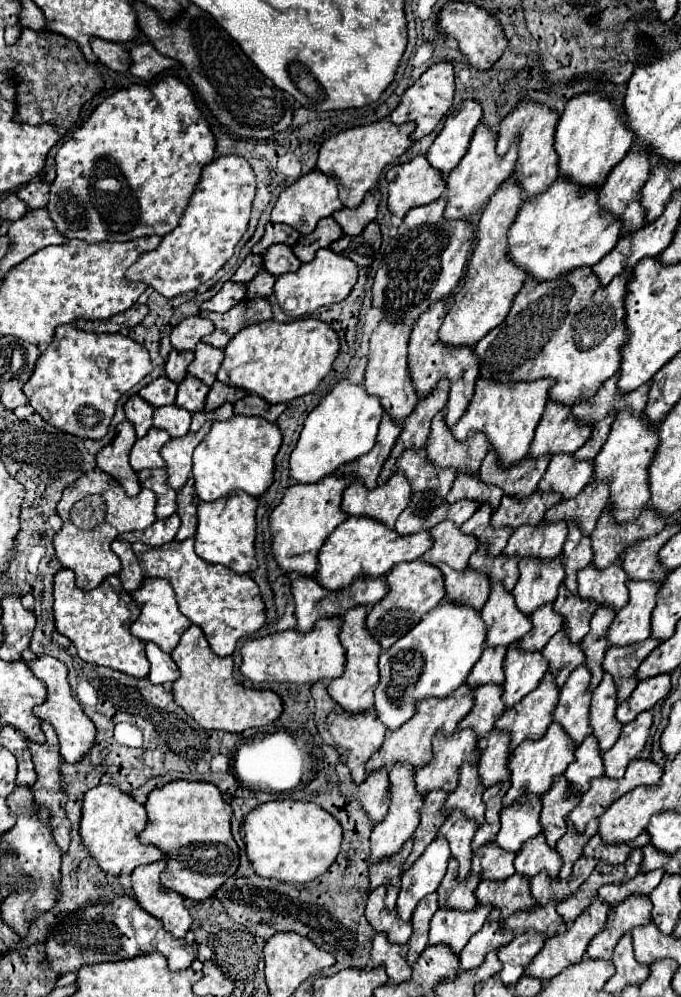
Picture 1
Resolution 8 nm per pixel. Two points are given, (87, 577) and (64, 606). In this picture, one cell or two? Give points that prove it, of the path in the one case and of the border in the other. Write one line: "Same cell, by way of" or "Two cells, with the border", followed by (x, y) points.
Two cells, with the border (62, 568), (73, 571), (77, 587), (84, 590), (94, 589), (98, 584), (102, 583), (102, 580), (111, 575), (118, 574)

